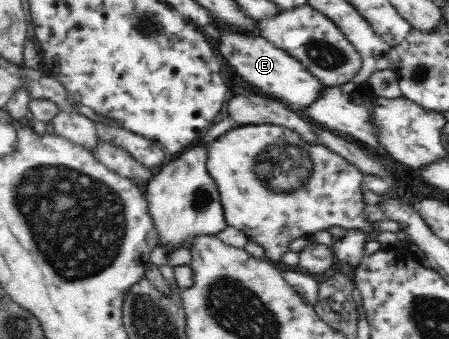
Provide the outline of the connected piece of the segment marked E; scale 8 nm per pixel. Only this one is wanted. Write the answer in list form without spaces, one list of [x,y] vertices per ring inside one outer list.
[[[220,29],[221,54],[247,83],[261,88],[261,92],[287,102],[287,106],[311,108],[327,94],[328,86],[286,50],[276,47],[265,38],[243,38],[226,29]]]

